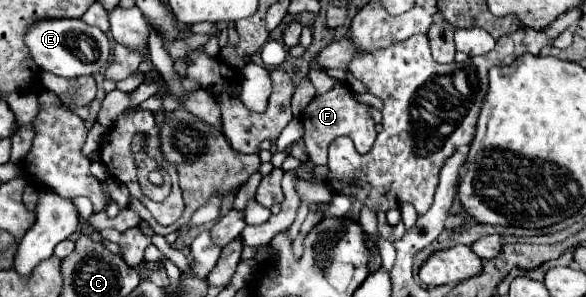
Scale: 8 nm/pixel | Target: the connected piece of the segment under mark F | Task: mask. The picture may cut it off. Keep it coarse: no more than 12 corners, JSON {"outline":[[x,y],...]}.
{"outline":[[347,85],[317,95],[301,115],[307,159],[327,165],[335,137],[365,155],[375,121]]}

